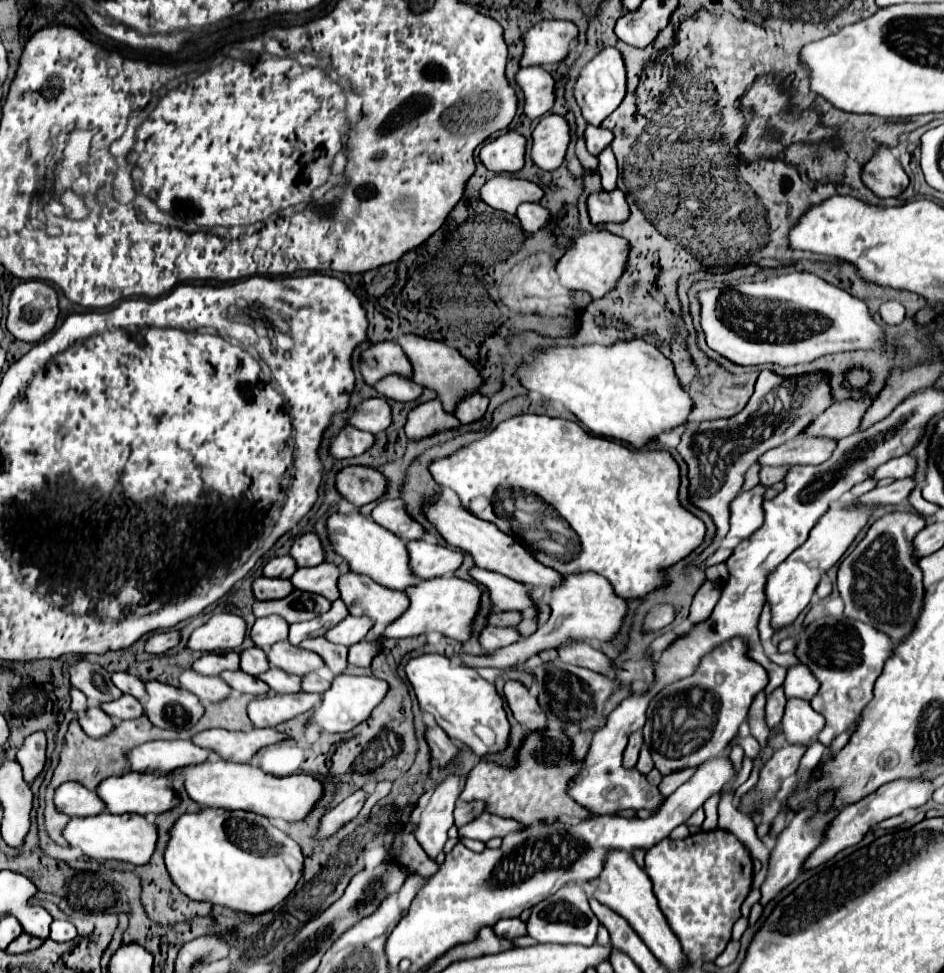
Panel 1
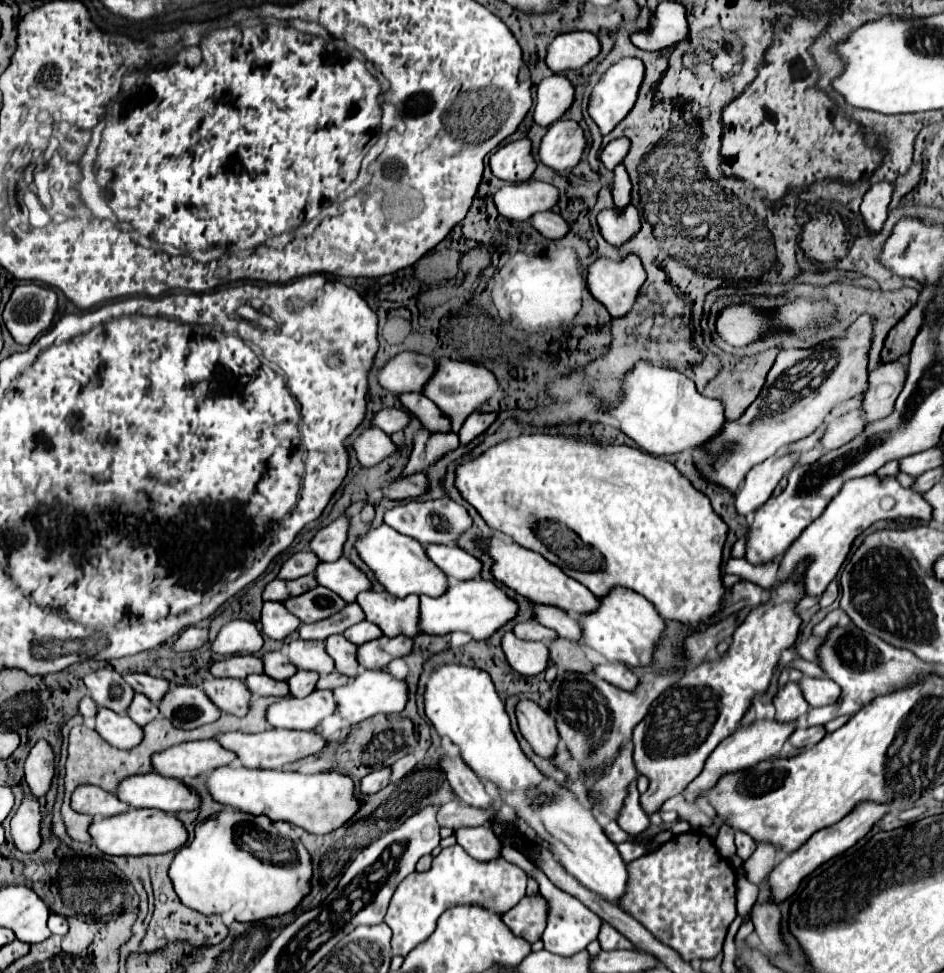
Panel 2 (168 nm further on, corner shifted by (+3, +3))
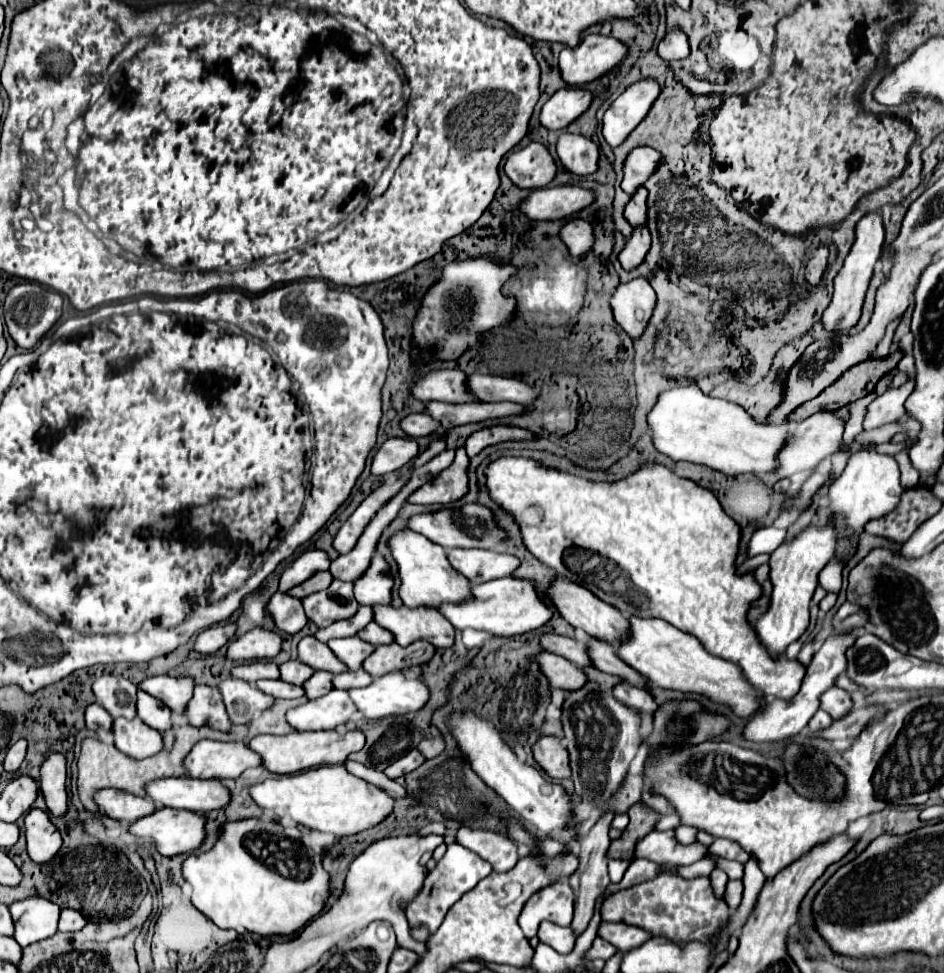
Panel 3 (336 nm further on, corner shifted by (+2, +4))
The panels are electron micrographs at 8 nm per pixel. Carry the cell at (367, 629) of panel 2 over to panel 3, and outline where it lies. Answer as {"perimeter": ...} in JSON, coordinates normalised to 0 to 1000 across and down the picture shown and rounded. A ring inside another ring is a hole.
{"perimeter":[[[392,638],[381,651],[379,651],[381,657],[394,661],[394,663],[411,663],[417,659],[417,653],[413,653],[413,649],[409,649],[407,644],[400,644],[398,638]]]}

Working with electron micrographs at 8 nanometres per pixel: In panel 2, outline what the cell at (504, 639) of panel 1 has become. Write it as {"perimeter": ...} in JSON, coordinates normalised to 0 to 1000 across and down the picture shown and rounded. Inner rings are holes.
{"perimeter":[[[535,650],[531,656],[531,666],[539,684],[554,695],[567,695],[579,687],[582,668],[575,660],[550,658],[543,650]]]}

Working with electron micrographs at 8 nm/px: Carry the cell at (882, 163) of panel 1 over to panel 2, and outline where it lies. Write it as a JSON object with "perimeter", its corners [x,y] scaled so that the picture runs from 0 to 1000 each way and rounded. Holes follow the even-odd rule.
{"perimeter":[[[935,185],[933,189],[925,189],[921,197],[914,201],[912,220],[923,238],[931,238],[935,228],[940,226],[940,212],[944,208],[944,199],[946,199],[946,189],[938,189]]]}

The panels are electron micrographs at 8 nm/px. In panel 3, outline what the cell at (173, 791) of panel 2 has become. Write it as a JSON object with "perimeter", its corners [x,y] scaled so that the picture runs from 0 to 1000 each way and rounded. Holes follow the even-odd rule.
{"perimeter":[[[180,799],[180,801],[165,801],[155,807],[155,819],[159,819],[165,829],[184,829],[184,831],[199,831],[199,834],[225,834],[244,825],[244,813],[231,801],[203,801],[203,799]]]}

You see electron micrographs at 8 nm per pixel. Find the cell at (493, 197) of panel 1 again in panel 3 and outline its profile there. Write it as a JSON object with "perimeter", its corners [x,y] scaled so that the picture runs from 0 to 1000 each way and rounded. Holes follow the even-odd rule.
{"perimeter":[[[608,190],[597,192],[576,192],[564,196],[564,200],[551,211],[551,215],[566,227],[589,227],[600,225],[631,207],[627,194],[617,194]]]}

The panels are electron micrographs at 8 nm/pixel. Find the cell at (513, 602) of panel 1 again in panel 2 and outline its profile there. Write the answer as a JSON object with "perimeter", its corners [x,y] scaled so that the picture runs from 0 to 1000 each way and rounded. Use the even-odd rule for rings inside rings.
{"perimeter":[[[565,617],[560,621],[563,621],[563,627],[565,627],[565,637],[569,637],[571,641],[588,647],[592,654],[596,654],[601,658],[611,660],[615,656],[615,645],[613,645],[613,639],[611,639],[609,633],[605,635],[605,631],[601,631],[594,625],[569,621]]]}

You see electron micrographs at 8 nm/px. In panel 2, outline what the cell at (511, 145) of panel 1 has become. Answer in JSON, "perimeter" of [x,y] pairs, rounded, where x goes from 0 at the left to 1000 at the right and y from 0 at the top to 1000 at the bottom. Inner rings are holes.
{"perimeter":[[[550,142],[529,150],[518,160],[520,177],[535,187],[556,187],[567,175],[567,164],[563,160],[563,144]]]}

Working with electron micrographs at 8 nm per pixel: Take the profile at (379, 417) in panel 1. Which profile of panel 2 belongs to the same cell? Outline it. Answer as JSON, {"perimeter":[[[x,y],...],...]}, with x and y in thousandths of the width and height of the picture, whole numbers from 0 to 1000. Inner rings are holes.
{"perimeter":[[[406,419],[406,421],[397,423],[393,430],[393,438],[399,438],[410,446],[427,442],[431,438],[431,434],[433,434],[433,428],[425,419]]]}

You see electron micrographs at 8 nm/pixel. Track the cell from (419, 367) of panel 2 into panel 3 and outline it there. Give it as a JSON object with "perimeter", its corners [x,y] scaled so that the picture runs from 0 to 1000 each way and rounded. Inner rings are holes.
{"perimeter":[[[466,379],[453,383],[436,398],[436,406],[449,414],[453,412],[504,414],[506,412],[494,398],[494,383],[487,379]]]}

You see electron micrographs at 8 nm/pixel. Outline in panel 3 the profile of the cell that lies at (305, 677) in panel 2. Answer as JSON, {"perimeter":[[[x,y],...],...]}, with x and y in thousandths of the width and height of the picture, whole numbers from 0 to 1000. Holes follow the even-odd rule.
{"perimeter":[[[335,690],[322,704],[324,708],[324,716],[326,718],[337,718],[345,712],[352,710],[352,692],[345,692],[345,690]]]}

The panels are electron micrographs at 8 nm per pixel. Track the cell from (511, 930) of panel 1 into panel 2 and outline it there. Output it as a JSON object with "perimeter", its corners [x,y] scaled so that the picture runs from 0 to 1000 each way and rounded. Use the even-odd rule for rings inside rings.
{"perimeter":[[[571,919],[556,921],[546,933],[541,933],[541,937],[535,937],[531,943],[543,960],[548,960],[565,970],[573,964],[573,960],[577,956],[579,929]]]}

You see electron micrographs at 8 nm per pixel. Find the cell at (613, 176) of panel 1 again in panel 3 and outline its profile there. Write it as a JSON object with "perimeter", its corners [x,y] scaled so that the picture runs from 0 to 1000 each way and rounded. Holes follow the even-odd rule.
{"perimeter":[[[678,192],[674,200],[667,205],[667,209],[661,215],[661,223],[669,233],[682,233],[684,231],[684,194]]]}

